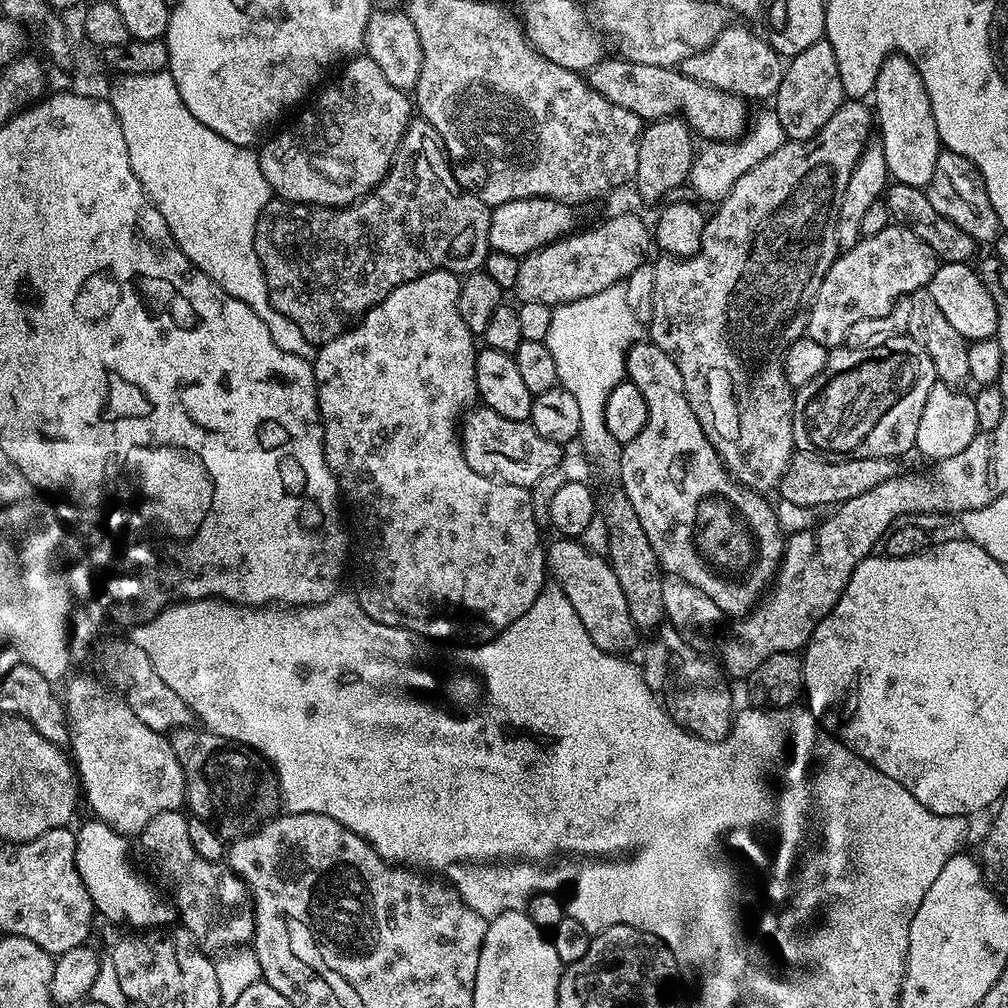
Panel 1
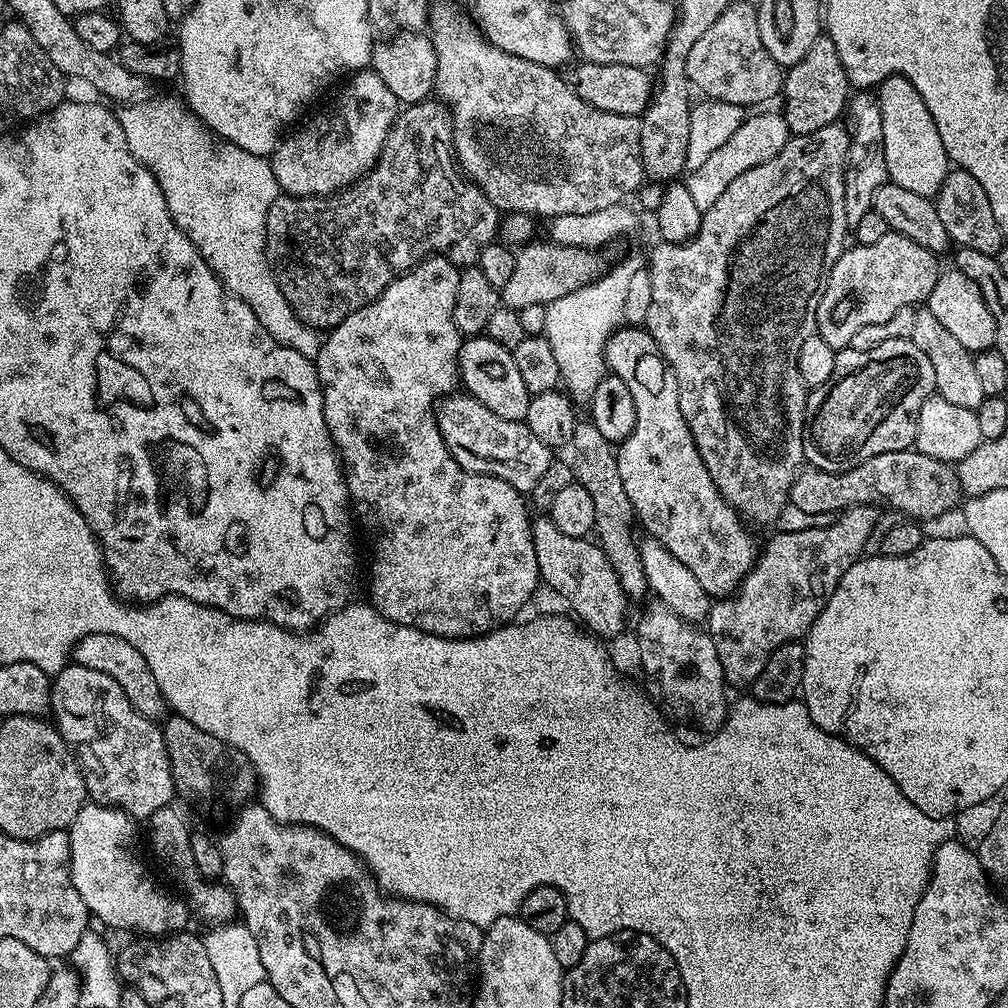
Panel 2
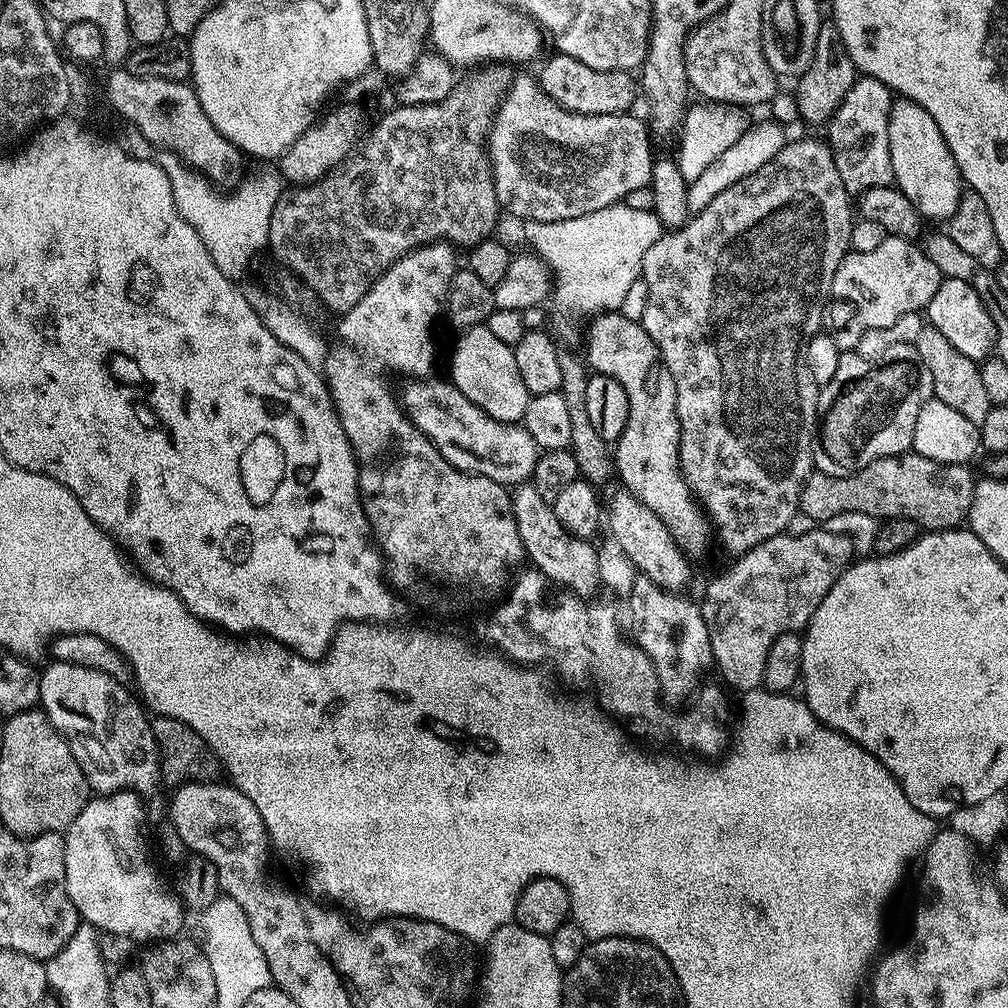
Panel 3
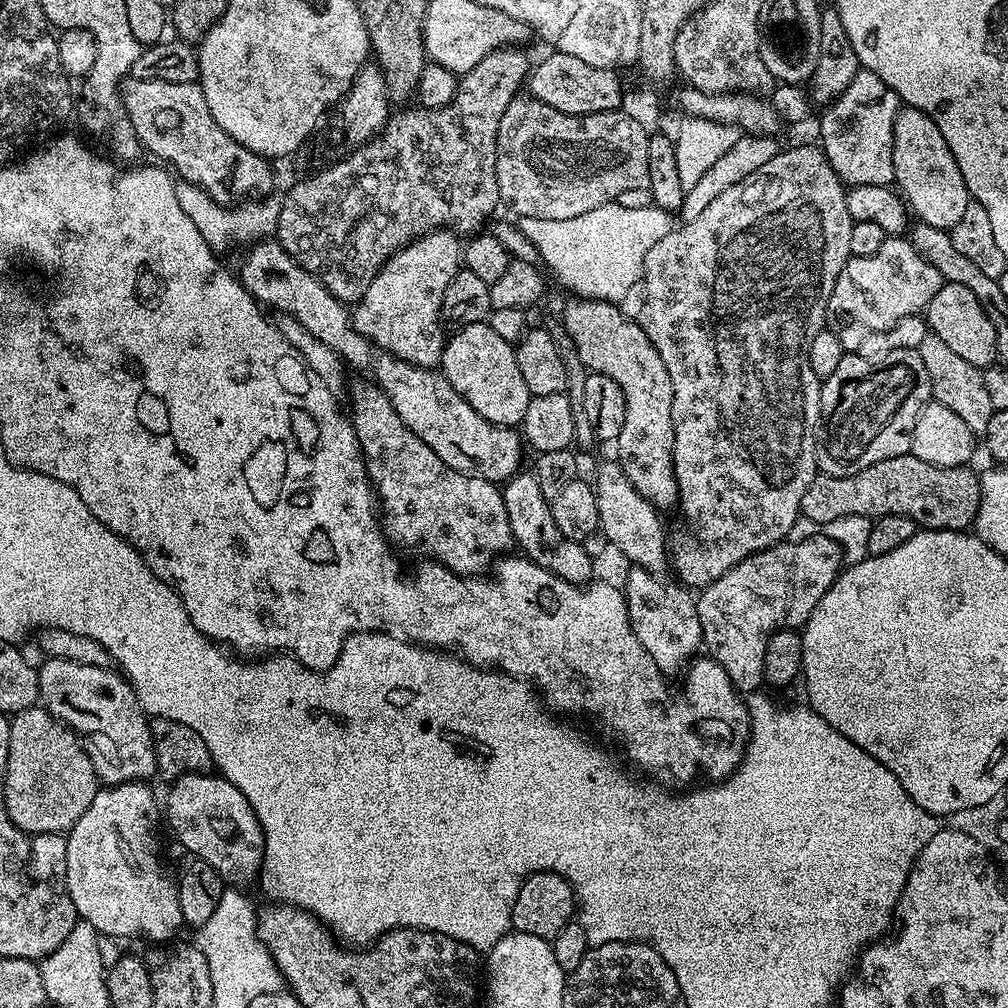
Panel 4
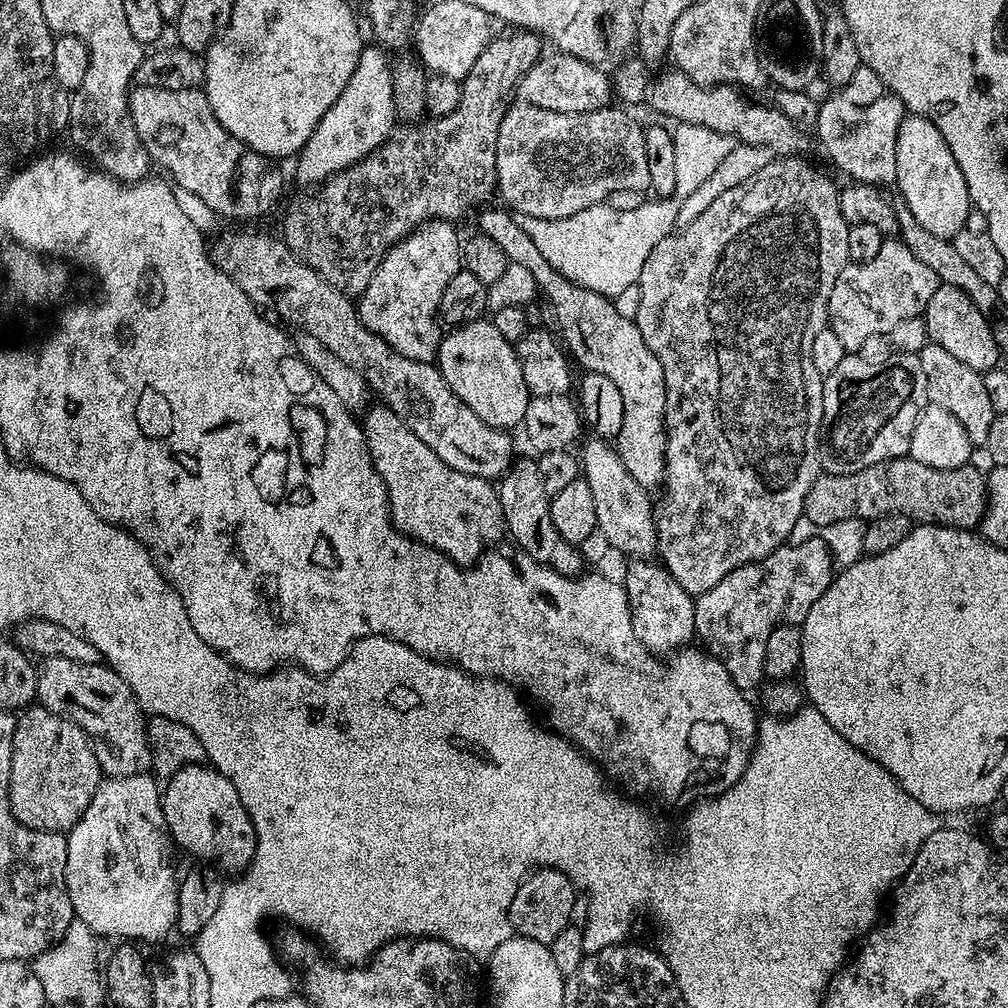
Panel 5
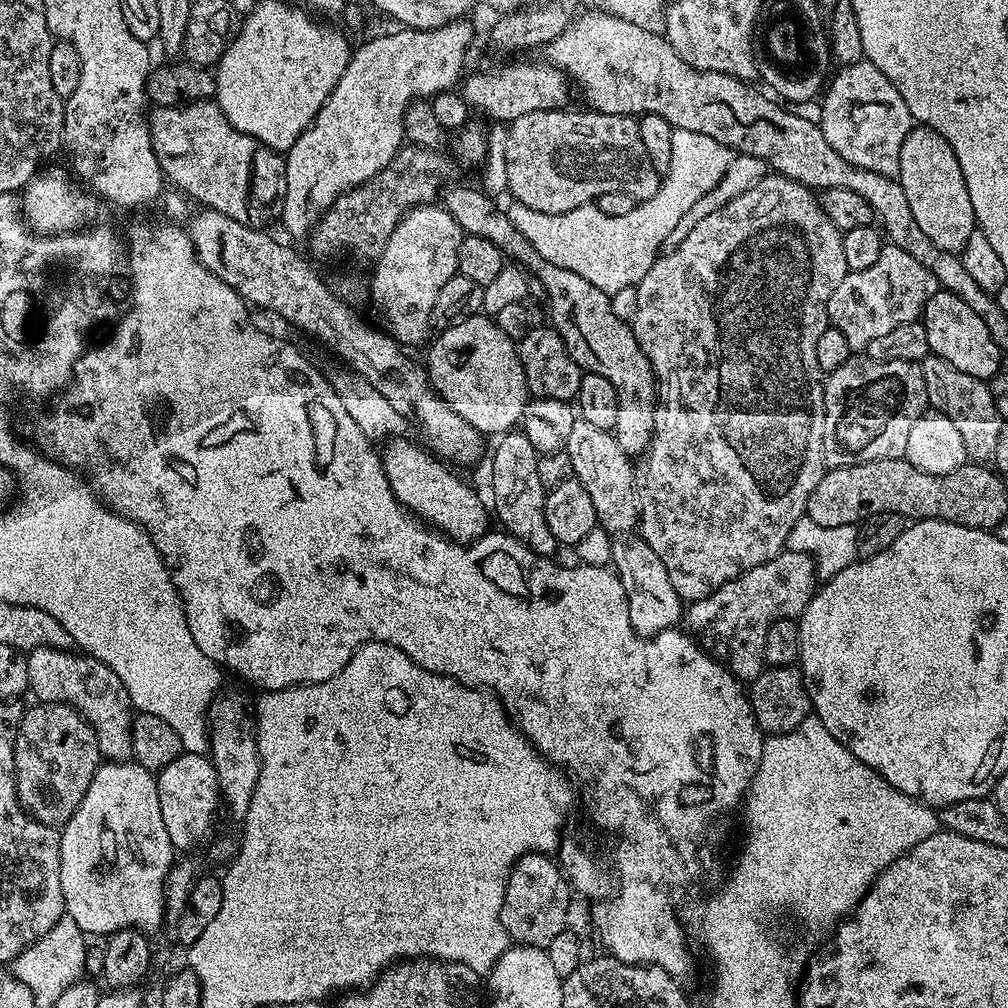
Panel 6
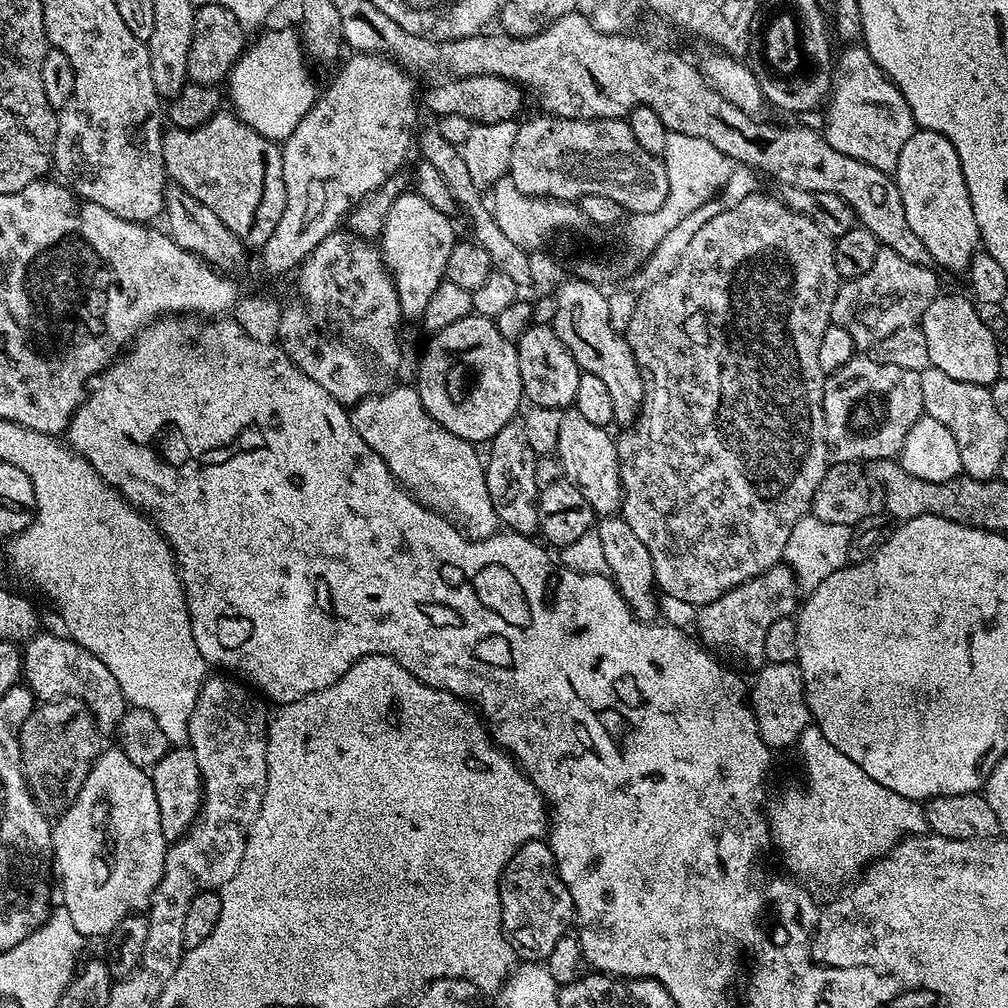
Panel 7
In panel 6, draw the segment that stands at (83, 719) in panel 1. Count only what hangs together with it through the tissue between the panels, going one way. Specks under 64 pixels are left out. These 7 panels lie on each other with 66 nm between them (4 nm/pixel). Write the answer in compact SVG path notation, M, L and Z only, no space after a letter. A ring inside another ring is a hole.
M35 648L32 652L27 653L28 662L28 683L30 685L31 695L36 695L35 699L42 704L68 704L72 708L76 708L82 714L82 718L94 730L94 734L98 738L98 746L100 747L100 755L108 762L124 762L132 756L132 718L134 709L130 698L126 694L126 686L122 686L122 678L118 678L118 674L114 674L114 670L110 670L110 666L106 666L100 660L95 660L93 656L87 654L77 654L72 650L62 648Z

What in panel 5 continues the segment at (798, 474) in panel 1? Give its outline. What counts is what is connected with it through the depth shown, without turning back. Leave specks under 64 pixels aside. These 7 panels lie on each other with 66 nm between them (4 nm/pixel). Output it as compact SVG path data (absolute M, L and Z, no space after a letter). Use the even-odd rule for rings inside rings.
M899 456L896 460L883 460L874 466L866 466L866 470L858 470L849 476L824 472L816 477L814 486L810 486L810 494L806 494L803 519L814 522L817 529L822 529L834 522L867 522L886 514L902 514L917 525L936 524L939 528L976 530L984 518L984 511L988 509L988 481L983 471L980 473L972 467L971 463L966 463L960 468L935 468L908 456Z

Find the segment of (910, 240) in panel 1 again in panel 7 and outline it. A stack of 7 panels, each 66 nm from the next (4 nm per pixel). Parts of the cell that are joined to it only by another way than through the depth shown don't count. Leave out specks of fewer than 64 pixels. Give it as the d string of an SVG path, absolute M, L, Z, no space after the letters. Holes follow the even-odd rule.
M880 247L878 258L874 258L874 266L862 274L862 278L845 280L836 291L834 306L832 307L832 323L842 326L842 330L847 330L854 338L857 349L871 350L875 344L882 342L886 334L894 334L894 330L902 330L902 326L919 324L920 319L926 314L926 306L934 302L938 295L936 289L936 276L932 273L931 267L906 262L894 250Z

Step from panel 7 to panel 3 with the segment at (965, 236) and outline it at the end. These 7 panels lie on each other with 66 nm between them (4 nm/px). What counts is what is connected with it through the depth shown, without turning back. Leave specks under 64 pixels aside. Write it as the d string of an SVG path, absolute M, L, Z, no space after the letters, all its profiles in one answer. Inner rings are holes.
M896 98L892 101L888 119L890 134L890 166L895 187L900 189L906 198L915 206L921 217L929 216L932 220L947 221L962 194L960 171L938 130L938 122L918 102Z

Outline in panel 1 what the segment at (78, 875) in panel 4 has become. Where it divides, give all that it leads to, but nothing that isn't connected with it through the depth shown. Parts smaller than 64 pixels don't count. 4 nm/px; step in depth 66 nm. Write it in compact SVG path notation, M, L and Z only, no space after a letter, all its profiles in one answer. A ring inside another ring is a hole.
M88 818L81 828L75 829L76 865L78 874L92 899L93 909L116 924L125 924L128 930L151 930L171 925L177 919L175 903L168 900L148 880L136 873L128 857L129 841L115 832L109 824Z

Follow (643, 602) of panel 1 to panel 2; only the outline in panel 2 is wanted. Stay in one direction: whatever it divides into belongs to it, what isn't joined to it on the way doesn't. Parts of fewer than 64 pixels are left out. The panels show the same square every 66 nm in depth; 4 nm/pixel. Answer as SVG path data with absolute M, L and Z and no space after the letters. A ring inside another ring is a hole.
M590 420L577 421L570 448L574 450L573 477L578 484L583 486L584 490L589 491L590 498L593 499L594 532L595 535L598 534L597 541L606 554L607 561L618 574L625 595L633 601L640 600L649 593L650 589L642 566L639 541L637 537L634 538L632 532L633 528L636 528L635 512L630 498L626 495L626 488L622 484L617 451L608 439L603 438L598 428Z

